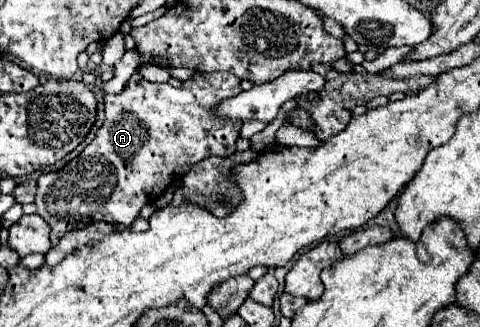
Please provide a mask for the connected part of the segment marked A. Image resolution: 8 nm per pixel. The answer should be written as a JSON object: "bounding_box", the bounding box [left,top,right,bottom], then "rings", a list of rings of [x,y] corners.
{"bounding_box":[37,71,241,245],"rings":[[[137,71],[131,75],[127,87],[119,95],[105,95],[105,123],[99,127],[95,139],[69,163],[53,173],[45,173],[37,179],[37,215],[51,225],[51,243],[55,245],[67,231],[81,229],[93,221],[115,221],[131,225],[141,207],[161,197],[161,193],[181,181],[189,169],[209,155],[229,157],[236,152],[239,123],[219,119],[209,109],[221,99],[241,93],[239,79],[231,73],[195,73],[183,87],[175,88],[166,83],[149,83]]]}

